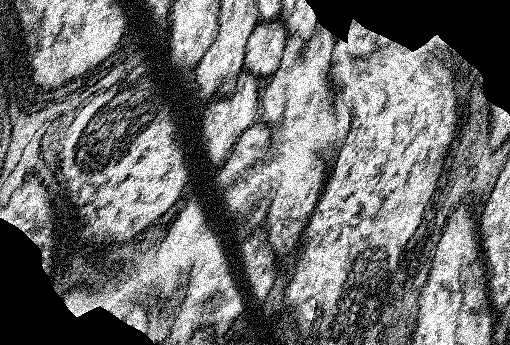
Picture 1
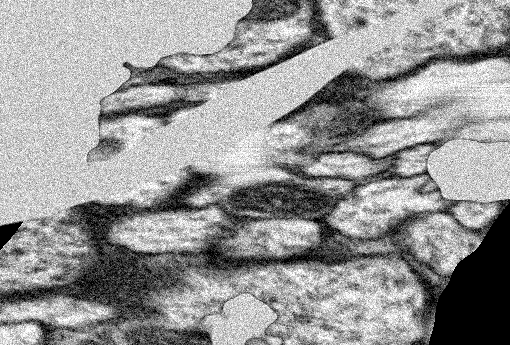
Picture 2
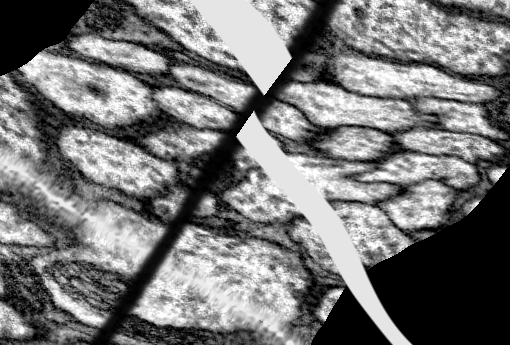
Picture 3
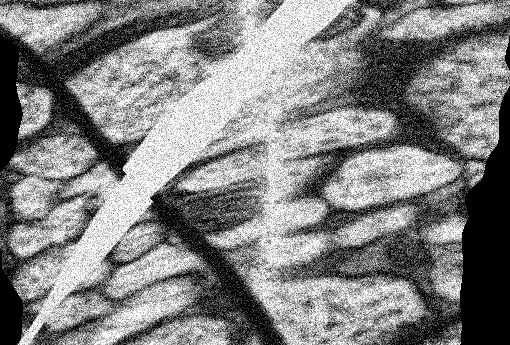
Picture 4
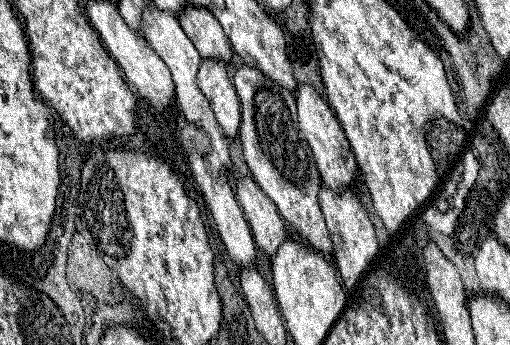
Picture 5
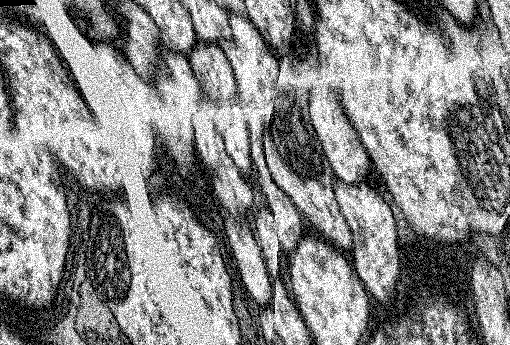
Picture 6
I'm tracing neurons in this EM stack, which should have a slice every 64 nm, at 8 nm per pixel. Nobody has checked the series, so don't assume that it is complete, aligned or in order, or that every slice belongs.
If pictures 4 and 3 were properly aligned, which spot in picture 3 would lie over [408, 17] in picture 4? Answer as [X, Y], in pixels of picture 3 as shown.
[11, 239]

